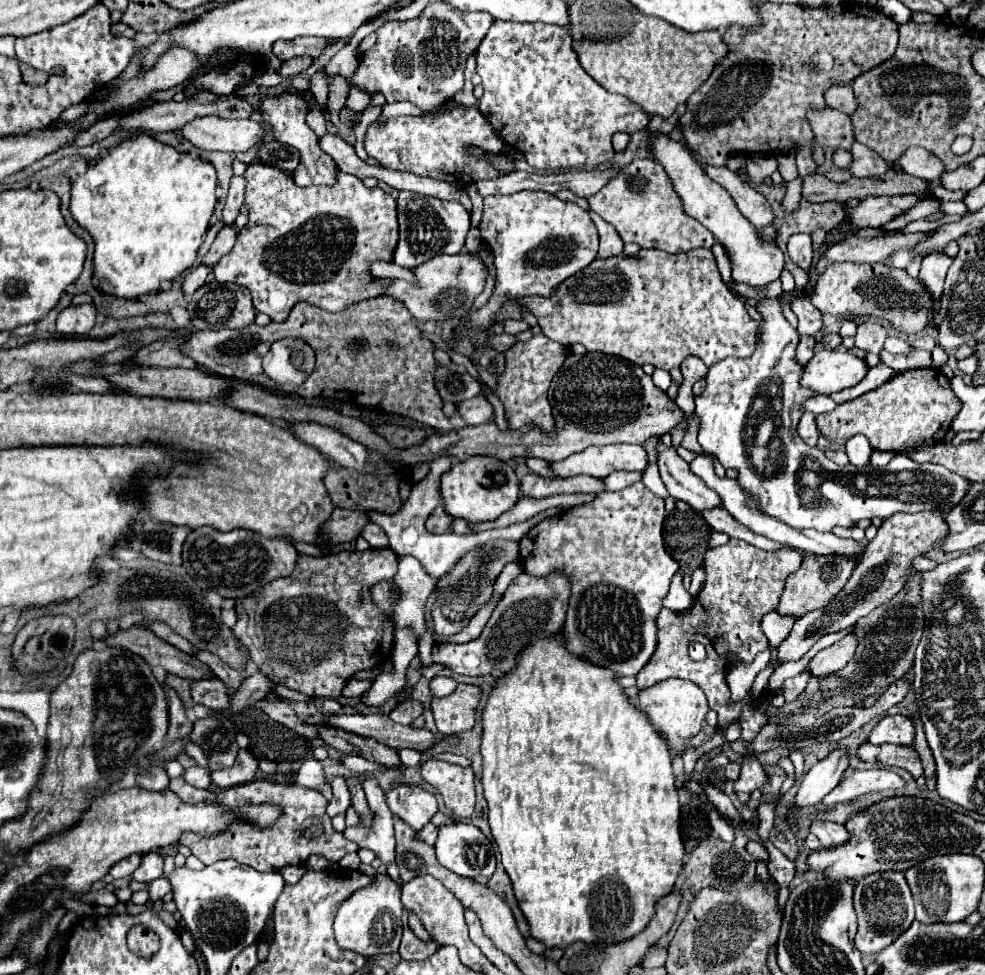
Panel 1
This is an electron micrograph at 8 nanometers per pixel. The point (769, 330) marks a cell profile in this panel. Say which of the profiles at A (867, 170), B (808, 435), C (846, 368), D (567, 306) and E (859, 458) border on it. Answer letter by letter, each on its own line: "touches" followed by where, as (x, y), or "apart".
A: apart
B: touches (799, 433)
C: touches (803, 384)
D: touches (741, 357)
E: touches (858, 466)

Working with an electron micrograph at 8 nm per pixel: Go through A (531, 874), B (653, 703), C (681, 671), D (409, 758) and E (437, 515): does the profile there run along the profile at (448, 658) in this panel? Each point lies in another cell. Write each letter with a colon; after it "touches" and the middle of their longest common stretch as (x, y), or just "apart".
A: touches (517, 659)
B: apart
C: apart
D: apart
E: apart

